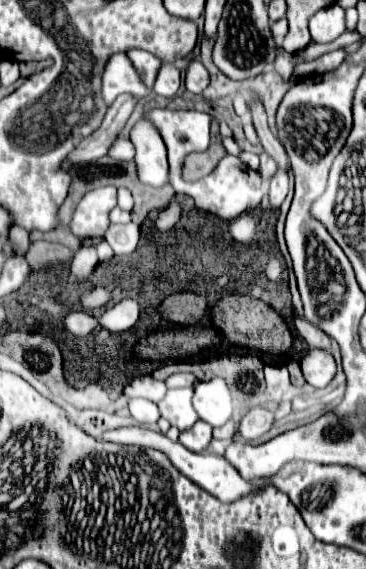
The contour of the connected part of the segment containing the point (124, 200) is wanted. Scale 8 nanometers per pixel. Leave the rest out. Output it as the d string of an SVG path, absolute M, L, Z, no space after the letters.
M127 189L117 191L117 200L117 207L115 207L111 213L128 213L128 217L131 217L134 202L130 191Z

